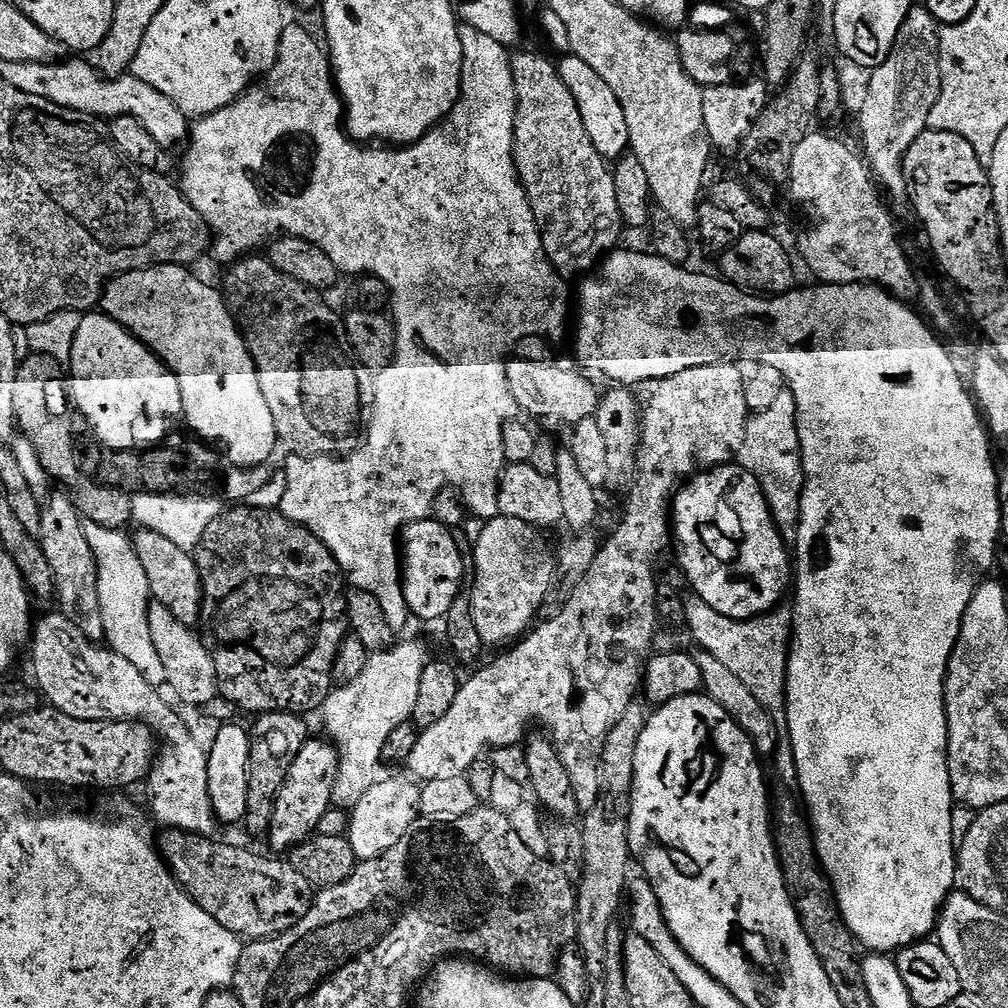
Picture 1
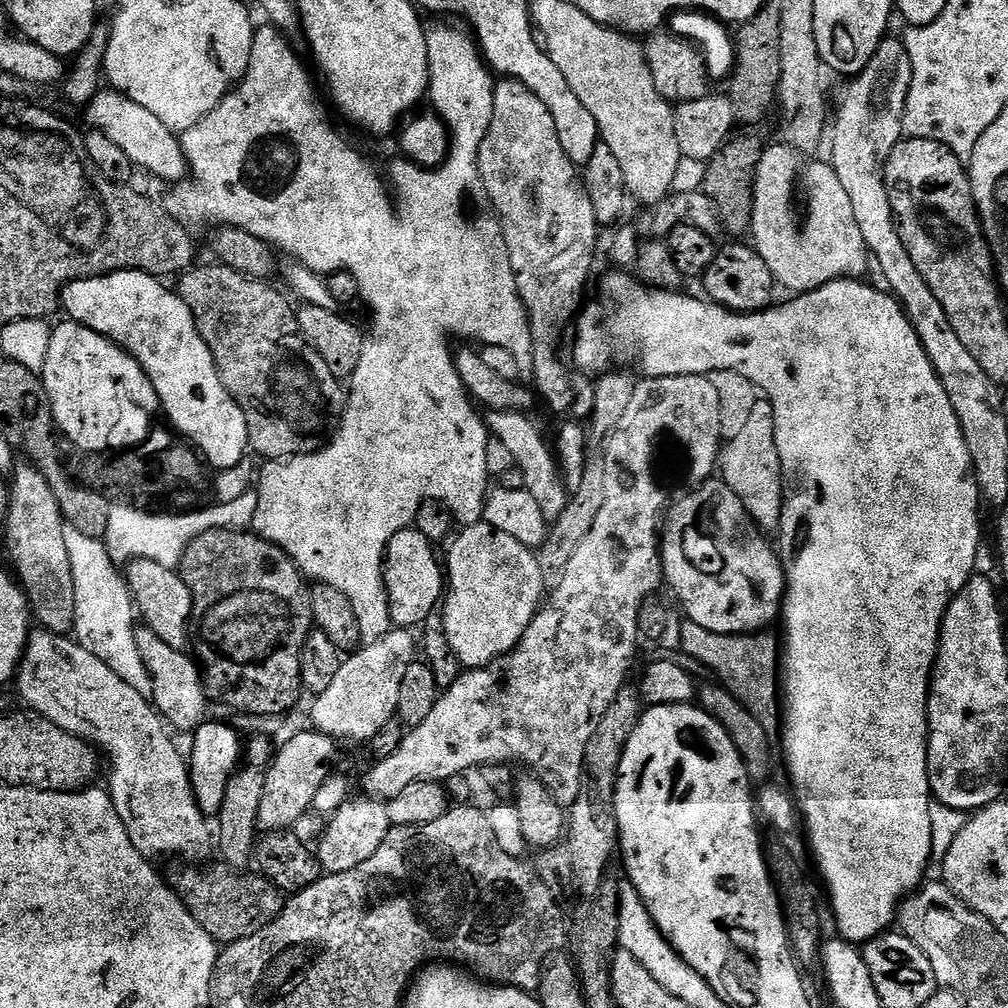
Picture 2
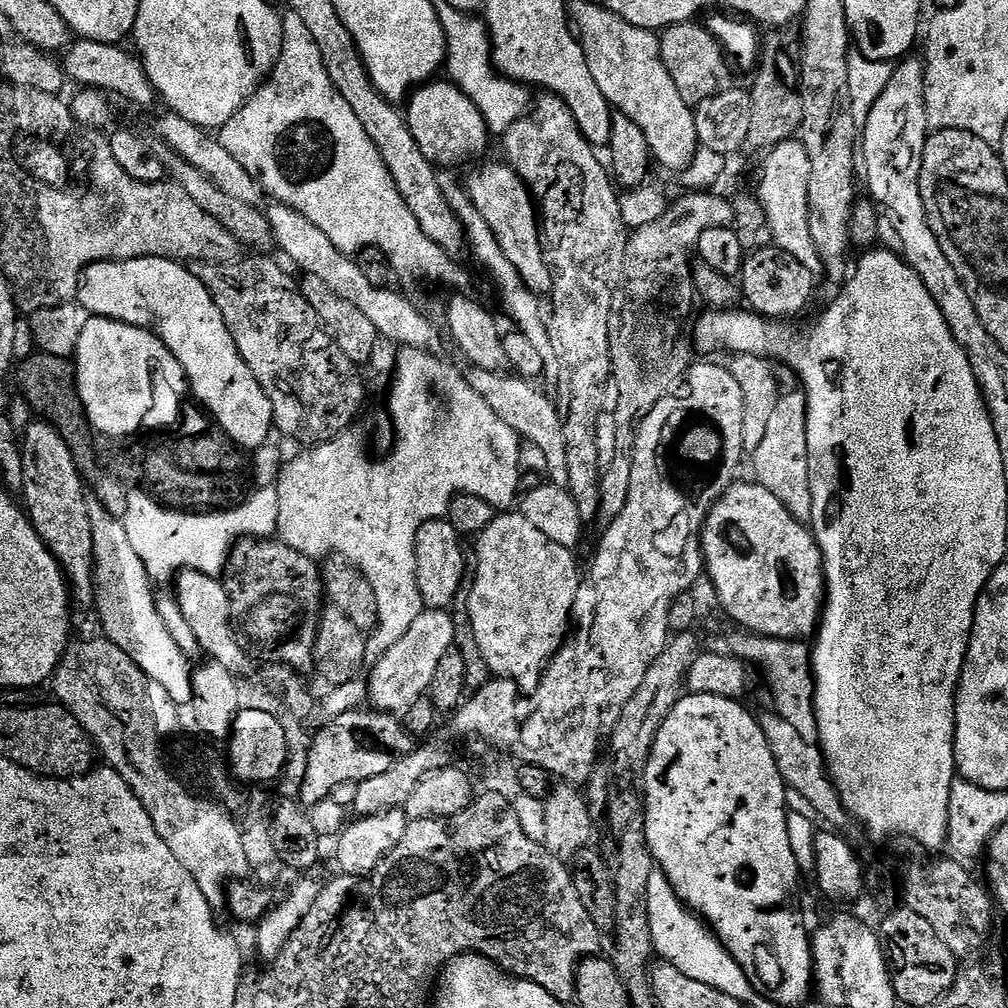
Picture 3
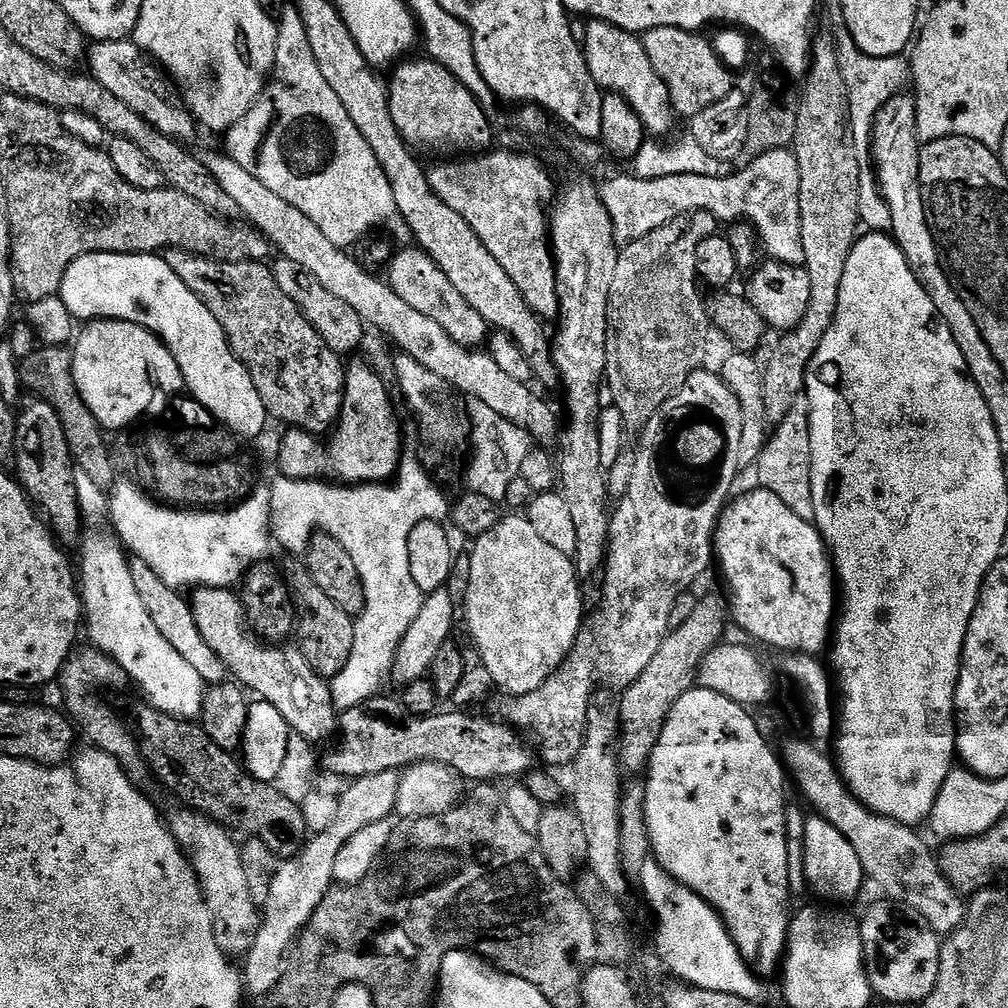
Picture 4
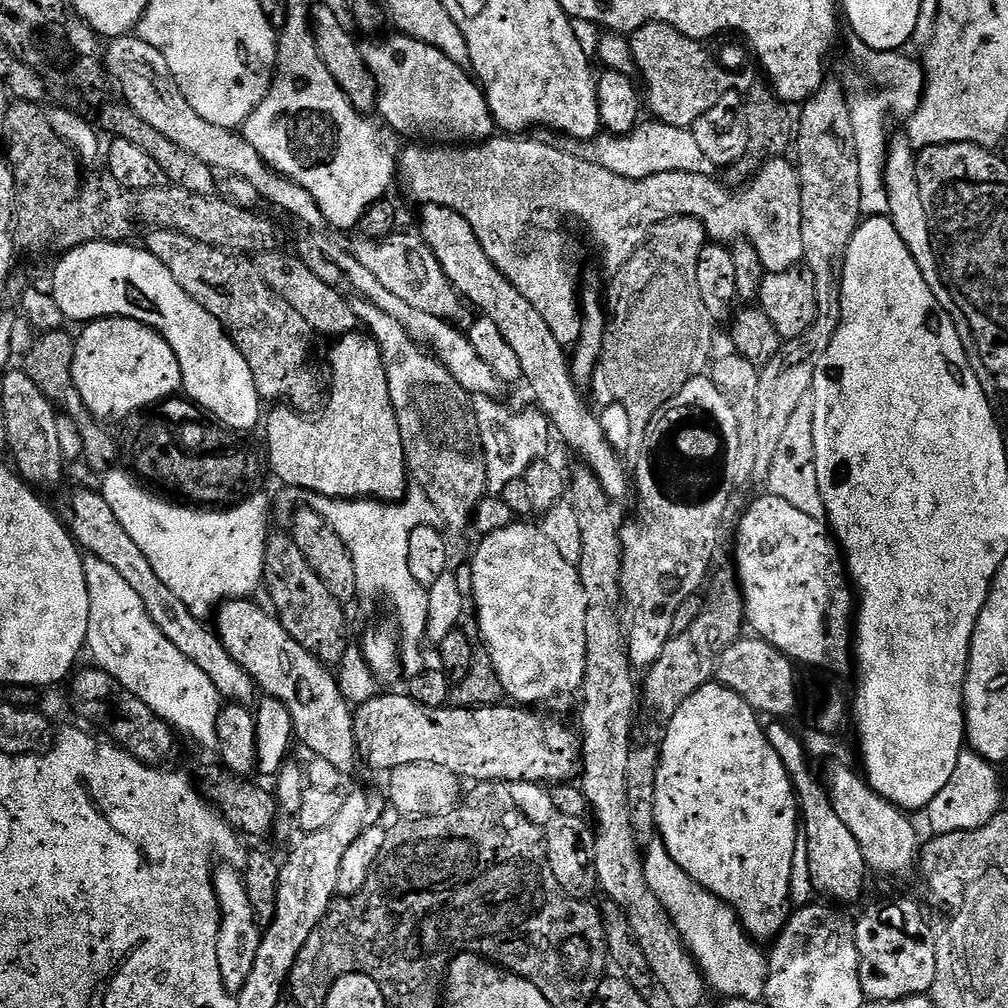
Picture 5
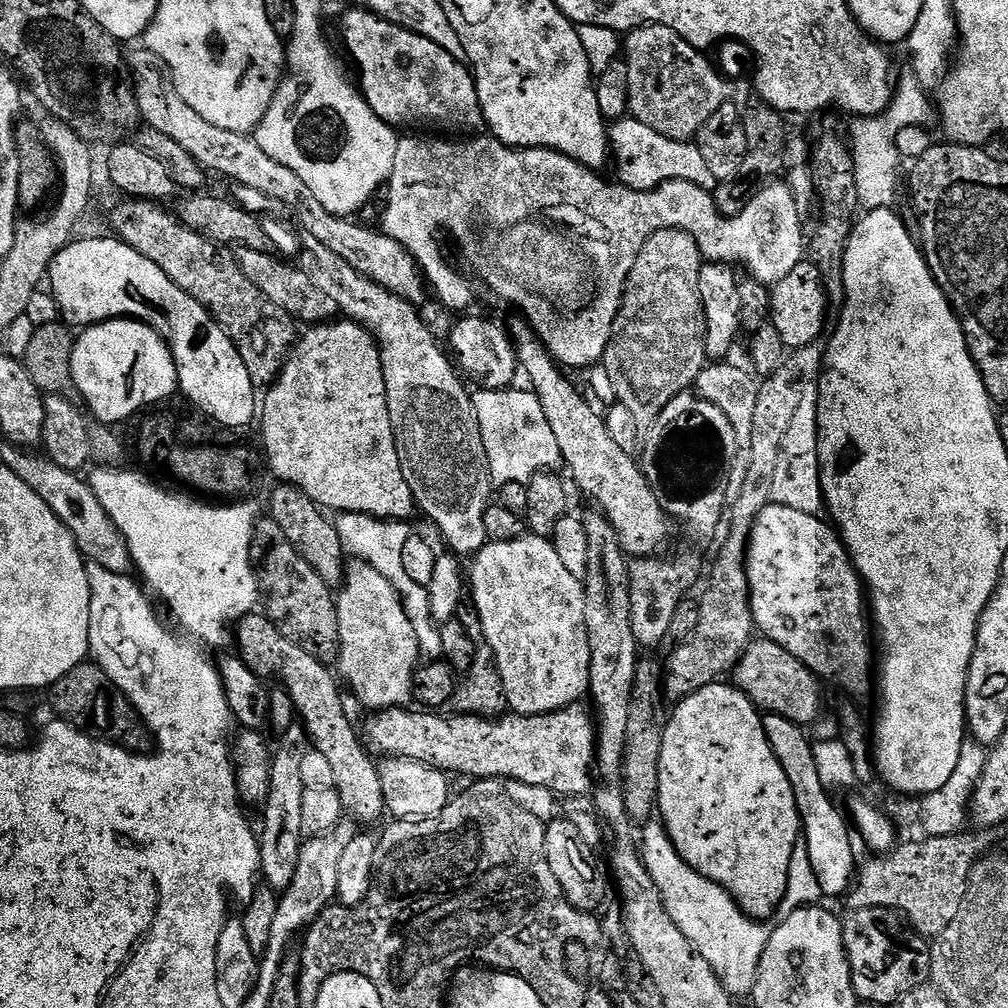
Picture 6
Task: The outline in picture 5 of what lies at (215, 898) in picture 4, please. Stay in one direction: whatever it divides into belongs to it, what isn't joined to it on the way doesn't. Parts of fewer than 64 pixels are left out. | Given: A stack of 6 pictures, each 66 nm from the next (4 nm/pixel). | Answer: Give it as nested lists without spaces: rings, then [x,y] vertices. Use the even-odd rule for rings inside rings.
[[[217,867],[212,877],[212,885],[220,907],[220,929],[216,939],[218,970],[222,974],[222,982],[226,990],[238,994],[246,986],[246,980],[250,978],[250,970],[254,970],[254,958],[258,958],[262,926],[254,918],[254,906],[250,902],[239,871]]]

